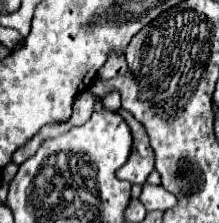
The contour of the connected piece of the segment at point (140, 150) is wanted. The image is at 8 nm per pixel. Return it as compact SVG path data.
M120 109L118 111L124 121L128 123L130 131L132 131L132 151L130 151L130 157L128 161L116 171L116 177L118 179L124 179L128 183L138 183L138 185L144 185L146 183L146 177L150 175L150 171L154 169L154 155L150 151L150 143L148 143L148 135L144 131L144 125L138 123L132 115L128 115L128 111Z

